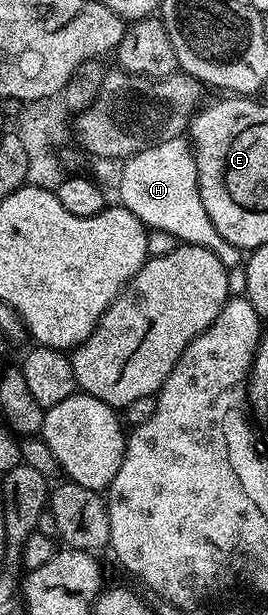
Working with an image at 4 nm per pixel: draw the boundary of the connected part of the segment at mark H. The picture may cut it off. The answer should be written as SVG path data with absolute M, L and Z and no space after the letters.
M185 137L173 138L164 144L141 150L139 154L125 159L121 166L117 201L128 212L136 215L147 228L151 231L163 230L187 246L208 248L208 252L216 255L228 268L234 268L238 261L243 261L243 251L228 244L228 240L216 232L216 224L212 224L208 212L204 212L198 191L198 166L194 163L191 143Z

